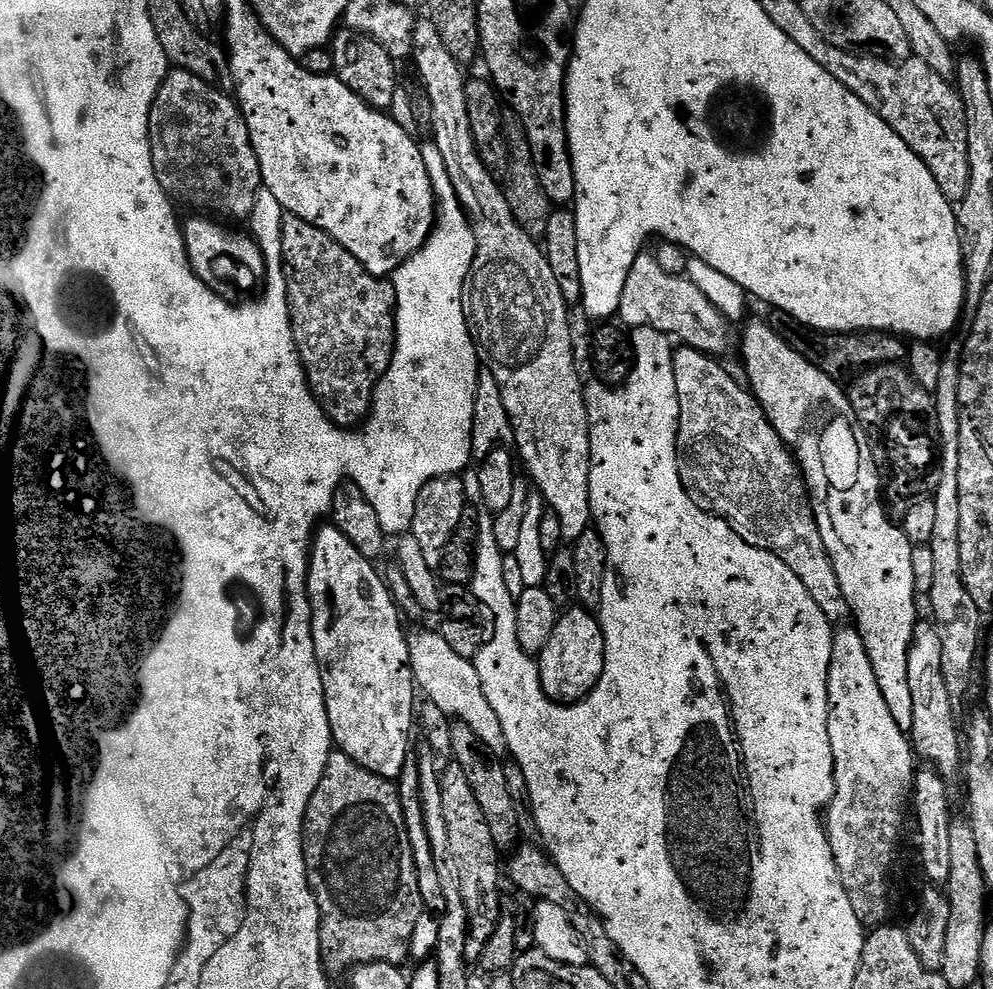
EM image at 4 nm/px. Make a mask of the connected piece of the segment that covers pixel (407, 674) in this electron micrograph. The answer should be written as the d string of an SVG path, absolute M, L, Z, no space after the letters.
M335 526L324 527L317 527L312 541L312 550L308 558L308 597L312 607L314 650L316 651L318 666L322 674L322 686L324 687L324 697L326 698L326 714L330 718L332 742L339 751L344 752L350 758L354 758L354 762L358 762L358 766L362 766L382 778L396 782L399 781L402 774L402 766L406 766L406 762L410 758L408 743L412 740L412 718L414 722L414 713L418 708L418 699L416 700L418 689L416 681L412 678L412 663L408 653L408 636L406 631L404 632L403 626L400 625L402 613L396 607L396 602L388 592L388 586L384 583L384 577L378 571L378 568L376 572L377 565L362 554L358 554L358 550L354 550L354 545L350 543L350 538L346 538L346 534L342 534L342 530L338 530Z

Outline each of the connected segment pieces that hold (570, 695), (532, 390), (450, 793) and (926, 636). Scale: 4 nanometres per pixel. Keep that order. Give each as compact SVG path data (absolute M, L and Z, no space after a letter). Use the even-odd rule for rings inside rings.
M572 606L557 619L550 642L538 654L542 690L558 704L577 704L596 689L604 673L604 635L591 611Z
M424 18L424 20L421 19L419 21L419 23L417 23L416 31L412 33L412 47L414 49L414 61L416 60L416 68L417 68L418 71L420 71L420 80L421 80L422 83L424 83L424 92L425 92L426 95L428 95L429 102L432 103L432 136L431 136L431 139L438 146L438 150L442 154L442 162L446 162L446 174L450 174L450 182L454 182L454 190L458 194L458 198L460 199L460 206L464 210L464 215L467 216L467 218L468 218L468 223L469 223L469 225L470 225L470 227L472 229L472 239L473 239L473 241L475 243L475 246L476 246L476 257L474 258L474 262L472 263L472 276L470 278L470 289L469 289L469 292L468 292L468 306L469 306L469 309L470 309L470 322L471 322L472 328L473 328L473 331L474 331L474 342L475 342L477 351L481 355L483 355L483 354L485 354L485 352L489 351L490 350L490 346L496 346L497 347L499 342L500 342L500 325L501 324L508 325L508 328L506 328L506 338L504 338L504 340L508 340L508 330L514 330L514 328L510 328L510 325L515 325L515 324L519 326L521 335L524 335L524 336L528 336L528 334L538 334L538 335L540 335L540 337L538 337L537 340L536 340L536 353L534 353L533 356L530 357L528 361L527 361L527 359L525 359L523 362L520 362L518 364L517 368L514 369L514 371L511 374L508 373L508 371L501 371L501 370L498 370L497 368L493 368L493 369L491 369L491 371L494 374L494 378L497 380L498 383L500 383L500 400L504 404L504 409L506 410L506 414L508 415L508 418L509 418L509 421L510 421L510 436L511 436L511 439L513 441L516 439L516 448L517 449L515 448L515 451L518 453L518 456L519 456L519 452L518 451L520 451L520 456L521 457L519 456L519 459L522 461L522 464L523 464L523 460L522 459L524 459L524 464L525 464L526 467L528 467L529 474L532 475L532 480L533 481L531 480L531 483L533 485L535 485L534 483L536 483L537 486L540 487L540 489L538 489L539 495L543 497L543 501L544 501L545 505L547 505L547 507L550 509L550 511L552 511L554 513L554 515L558 518L558 522L562 526L562 534L564 535L565 541L575 542L576 539L578 539L578 537L580 535L582 535L585 532L585 530L588 529L590 527L590 525L592 524L592 503L590 502L590 430L588 429L588 404L584 401L584 394L585 394L586 388L585 388L585 385L583 383L580 385L580 372L579 372L578 369L576 369L576 356L575 356L574 353L572 353L572 336L571 336L572 326L570 324L570 316L568 314L568 306L566 304L566 298L564 296L563 290L560 289L560 286L562 286L562 284L561 284L561 281L559 279L557 279L557 276L555 274L555 270L551 266L551 262L549 260L549 257L547 255L545 255L545 253L542 251L541 245L539 243L537 243L537 241L534 239L534 237L532 237L530 234L526 234L526 230L522 230L522 226L514 218L514 214L510 210L510 202L508 201L508 197L504 195L504 189L502 187L501 181L498 182L498 181L495 180L494 177L492 177L492 172L491 172L490 169L488 169L488 168L491 168L491 167L489 167L489 165L486 163L484 157L481 156L481 154L480 154L479 148L477 148L477 146L476 146L476 139L474 138L474 134L470 130L470 114L466 110L466 92L464 90L464 81L466 79L465 73L464 74L460 73L460 72L463 72L462 71L462 66L460 65L460 63L457 60L455 60L455 58L452 57L452 55L450 54L450 50L446 50L446 46L442 42L442 38L438 34L438 30L436 29L435 26L432 25L431 19Z
M455 762L443 765L440 789L442 790L442 815L446 818L446 835L450 838L446 860L447 863L452 863L452 868L456 871L454 887L462 894L462 902L466 906L468 915L466 960L476 962L486 950L486 942L490 942L490 934L494 934L502 915L502 909L500 909L501 853L497 849L494 838L490 838L490 826L486 826L486 814L482 814L482 806L478 806L478 798L474 798L474 790L470 790L470 781L466 779L462 766L458 766Z
M917 623L906 675L910 678L910 695L914 702L914 722L910 733L913 753L925 765L935 768L939 776L952 782L962 768L962 732L956 729L958 713L950 706L950 694L942 678L942 638L938 638L935 624Z

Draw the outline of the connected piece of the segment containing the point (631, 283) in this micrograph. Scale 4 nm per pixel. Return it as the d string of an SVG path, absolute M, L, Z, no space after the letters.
M652 254L637 256L634 266L630 266L630 274L626 274L626 282L622 286L618 320L628 330L662 330L681 345L691 348L694 352L702 352L705 356L735 357L738 352L738 332L737 329L736 332L732 329L735 328L733 321L727 320L687 275L675 276L666 273Z

